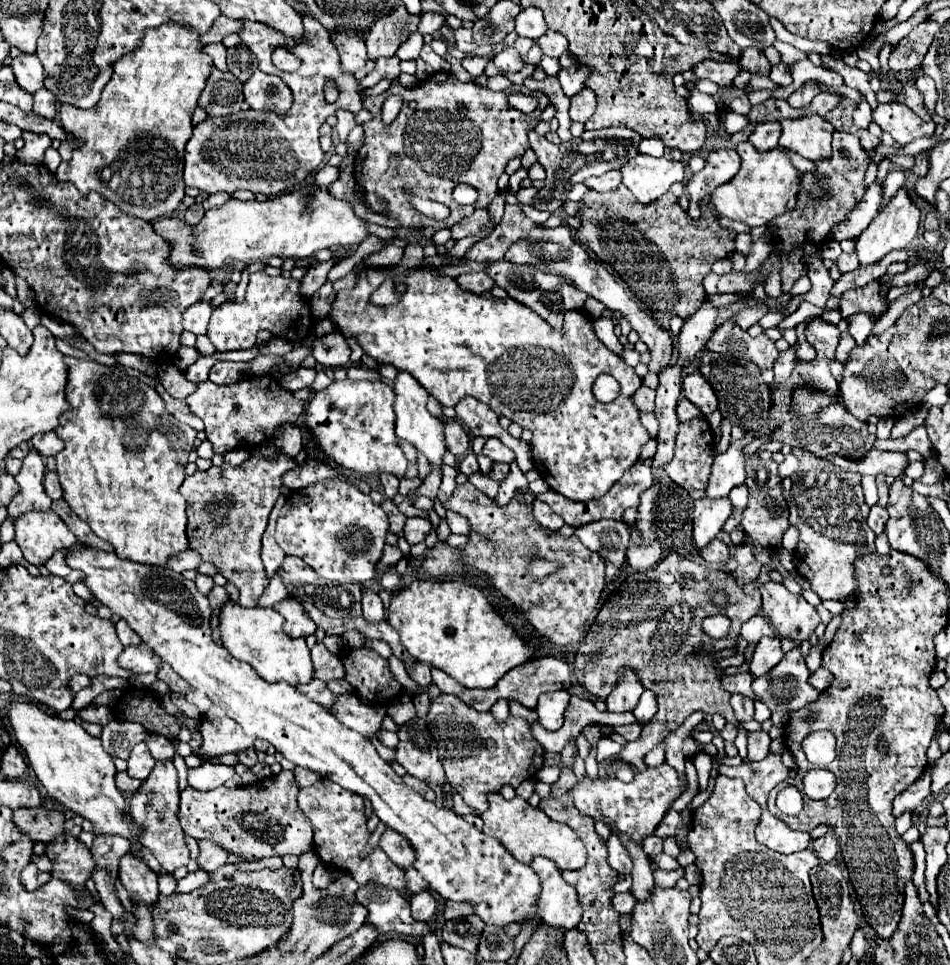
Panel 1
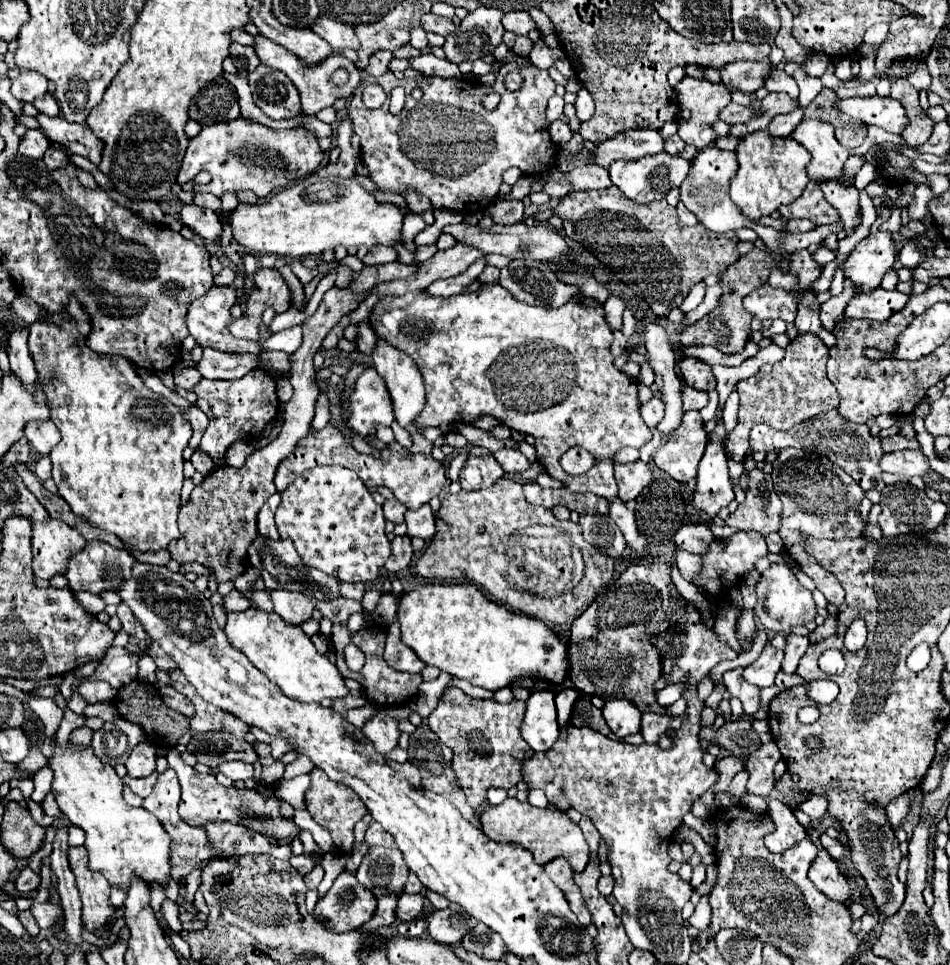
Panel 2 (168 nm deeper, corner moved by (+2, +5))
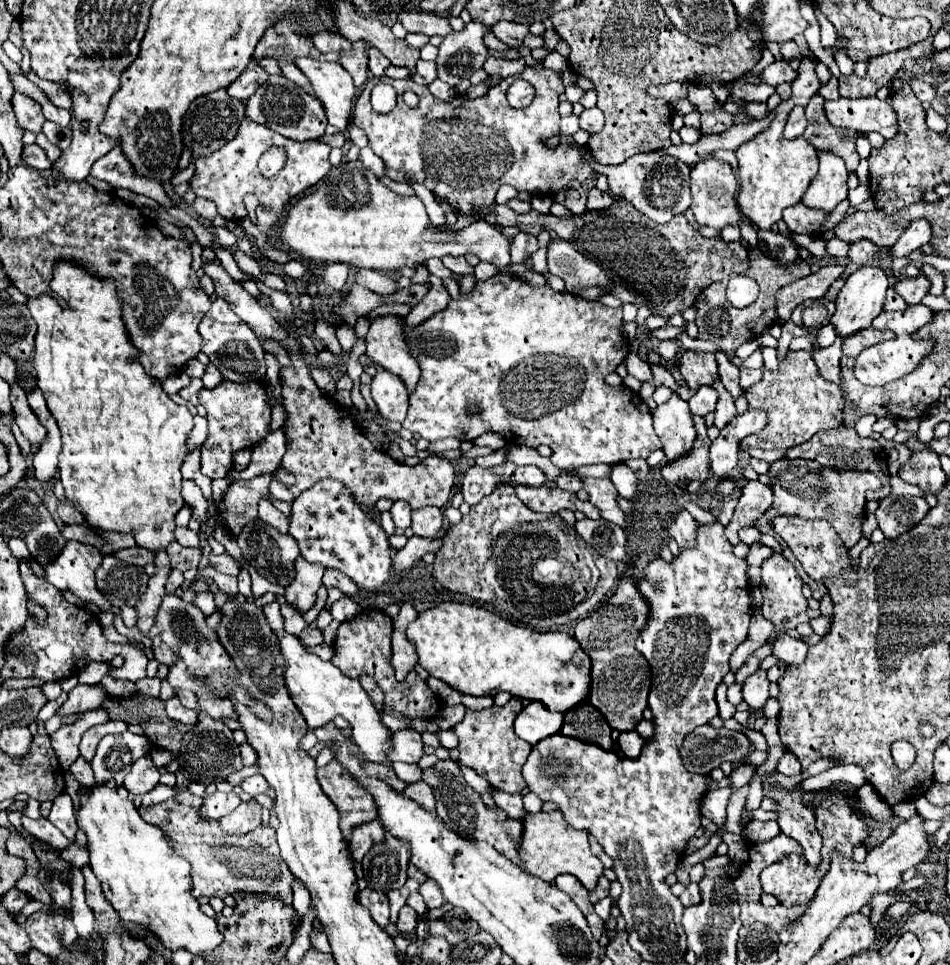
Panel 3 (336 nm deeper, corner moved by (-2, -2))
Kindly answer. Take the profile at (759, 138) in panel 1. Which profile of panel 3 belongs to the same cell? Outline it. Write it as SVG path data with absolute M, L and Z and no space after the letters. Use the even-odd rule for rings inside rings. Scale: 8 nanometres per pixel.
M794 107L794 111L790 111L786 127L784 127L784 137L786 139L796 139L804 133L806 129L806 117L804 117L804 109L802 107Z

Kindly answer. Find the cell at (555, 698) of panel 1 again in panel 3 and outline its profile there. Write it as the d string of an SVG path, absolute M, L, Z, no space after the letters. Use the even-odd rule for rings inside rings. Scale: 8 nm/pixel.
M540 701L528 703L522 713L514 721L514 729L520 739L524 739L530 745L536 745L538 741L554 735L562 727L562 713L546 709Z

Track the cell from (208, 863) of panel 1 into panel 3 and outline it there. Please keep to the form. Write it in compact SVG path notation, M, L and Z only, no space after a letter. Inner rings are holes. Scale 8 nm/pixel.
M252 799L246 803L240 803L236 811L232 811L228 817L222 817L218 823L226 835L246 835L260 827L260 805Z

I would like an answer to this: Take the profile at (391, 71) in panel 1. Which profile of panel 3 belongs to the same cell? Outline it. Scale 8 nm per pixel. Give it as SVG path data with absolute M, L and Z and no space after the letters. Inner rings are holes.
M370 47L368 55L370 55L370 63L368 63L370 73L372 73L372 75L376 75L376 77L382 77L382 75L384 75L384 71L386 71L386 67L390 65L388 57L384 57L384 55L382 55L378 49L374 49L374 47Z

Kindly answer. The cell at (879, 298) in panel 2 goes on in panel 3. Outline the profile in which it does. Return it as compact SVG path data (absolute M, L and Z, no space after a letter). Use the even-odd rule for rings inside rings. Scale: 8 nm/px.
M908 305L906 311L882 311L874 321L874 329L890 329L896 335L910 335L932 321L932 309L924 305Z

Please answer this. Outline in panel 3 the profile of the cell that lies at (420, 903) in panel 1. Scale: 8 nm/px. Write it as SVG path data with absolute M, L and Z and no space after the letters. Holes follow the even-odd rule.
M404 905L400 909L400 915L398 915L398 921L396 921L396 927L402 931L402 933L412 933L418 925L418 913L410 907L410 905Z

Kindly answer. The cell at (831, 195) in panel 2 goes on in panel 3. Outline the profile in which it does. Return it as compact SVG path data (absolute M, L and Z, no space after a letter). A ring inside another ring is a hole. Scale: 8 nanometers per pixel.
M860 239L860 241L856 241L856 243L850 243L848 257L850 257L856 265L868 265L868 263L872 263L872 257L874 257L876 251L878 251L876 245L872 245L872 243L866 241L866 239Z

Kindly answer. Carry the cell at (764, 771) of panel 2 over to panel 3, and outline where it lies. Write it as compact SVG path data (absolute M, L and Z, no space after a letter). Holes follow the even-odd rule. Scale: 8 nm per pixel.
M738 765L732 775L730 775L730 787L732 789L738 789L738 787L744 787L748 785L748 781L756 775L756 767L754 765Z

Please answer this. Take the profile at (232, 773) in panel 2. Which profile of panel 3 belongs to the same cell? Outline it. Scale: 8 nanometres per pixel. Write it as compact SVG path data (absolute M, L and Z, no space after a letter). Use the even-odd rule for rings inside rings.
M254 775L254 777L246 777L246 779L240 783L240 787L242 787L242 791L248 793L250 797L256 797L256 795L260 795L260 793L266 793L268 783L266 783L266 779L264 779L262 775Z

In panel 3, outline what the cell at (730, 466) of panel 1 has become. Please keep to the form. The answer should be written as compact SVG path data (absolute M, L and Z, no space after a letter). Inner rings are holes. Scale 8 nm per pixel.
M790 351L776 373L764 369L762 379L748 387L744 391L744 397L752 409L766 411L768 425L760 433L744 437L740 441L742 451L748 451L752 447L788 449L808 441L816 431L842 425L844 399L840 387L820 375L810 351Z

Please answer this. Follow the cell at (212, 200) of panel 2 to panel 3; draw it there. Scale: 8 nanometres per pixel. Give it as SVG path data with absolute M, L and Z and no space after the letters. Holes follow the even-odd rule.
M196 197L196 201L192 203L192 209L194 209L200 217L204 217L204 219L208 219L208 221L212 221L212 219L218 215L216 205L214 205L212 201L208 201L208 199L202 199L202 197Z

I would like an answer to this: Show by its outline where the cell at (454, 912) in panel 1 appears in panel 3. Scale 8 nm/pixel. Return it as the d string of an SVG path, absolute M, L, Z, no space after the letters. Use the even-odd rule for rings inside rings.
M432 881L422 883L418 891L422 893L428 909L438 909L444 905L444 897L440 897L440 889L436 889L436 885L432 885Z

